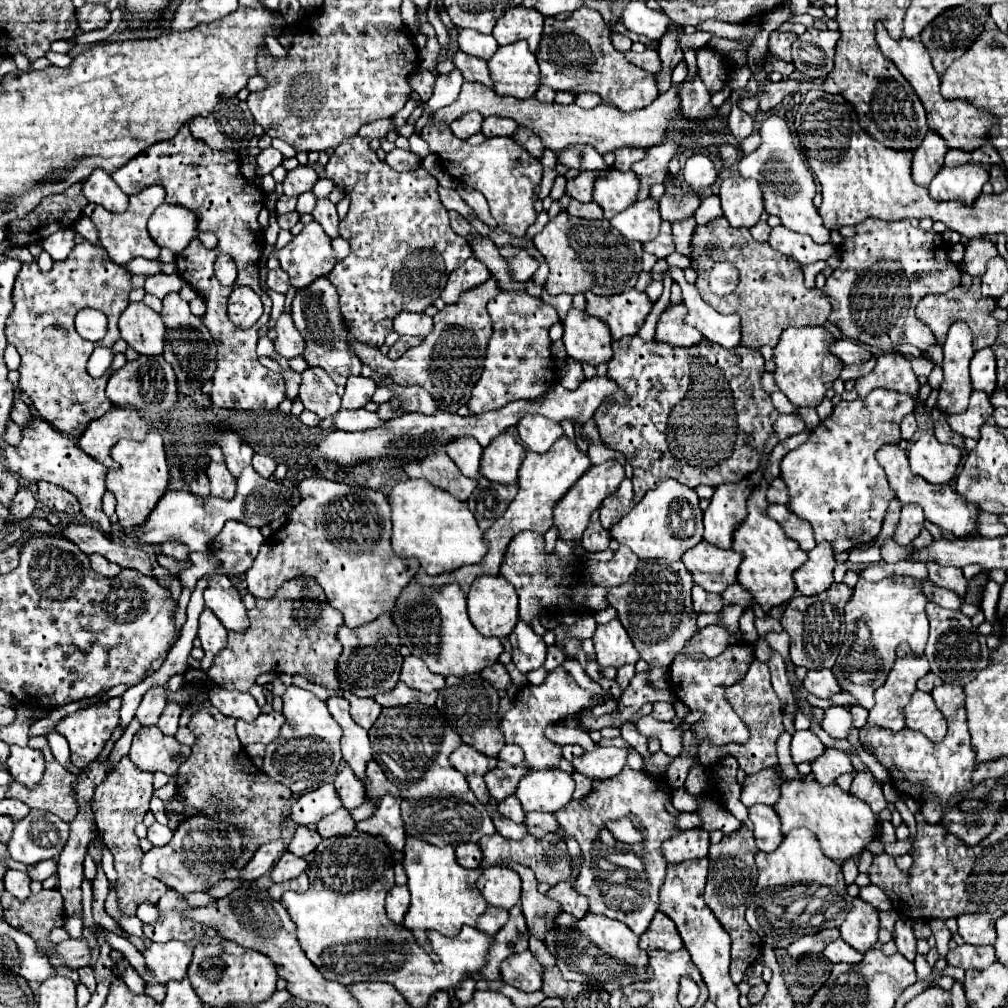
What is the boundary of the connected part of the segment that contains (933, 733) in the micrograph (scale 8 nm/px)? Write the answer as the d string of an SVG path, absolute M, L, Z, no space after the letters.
M917 690L911 702L905 706L905 724L911 730L925 734L931 742L939 742L947 734L947 722L939 714L929 692Z

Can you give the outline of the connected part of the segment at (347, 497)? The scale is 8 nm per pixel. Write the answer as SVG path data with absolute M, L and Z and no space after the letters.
M317 476L305 478L299 490L303 498L289 514L289 522L263 542L253 566L245 572L247 590L255 598L271 598L287 578L311 574L325 590L329 604L343 614L349 628L359 628L393 610L401 590L419 572L419 562L415 558L399 558L391 550L387 496Z

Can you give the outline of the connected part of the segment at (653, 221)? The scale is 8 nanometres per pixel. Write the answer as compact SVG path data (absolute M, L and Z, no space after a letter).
M647 198L643 202L635 202L627 210L623 210L615 218L611 218L609 222L625 238L639 240L643 244L659 234L659 224L661 224L659 204L651 198Z

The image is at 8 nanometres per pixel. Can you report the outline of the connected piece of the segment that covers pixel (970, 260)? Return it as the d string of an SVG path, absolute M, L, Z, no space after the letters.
M975 238L965 246L965 258L961 262L961 268L969 276L983 276L987 260L993 256L997 256L995 244L989 238Z

